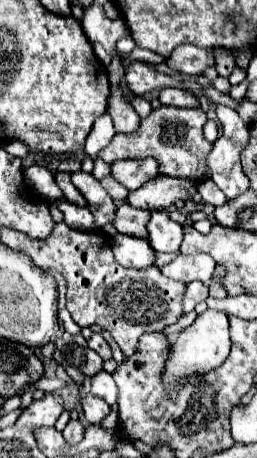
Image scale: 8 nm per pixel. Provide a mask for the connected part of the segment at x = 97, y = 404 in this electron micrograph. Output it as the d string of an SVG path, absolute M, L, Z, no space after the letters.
M87 394L81 404L83 404L83 416L89 424L101 424L101 420L111 412L109 404L93 394Z

